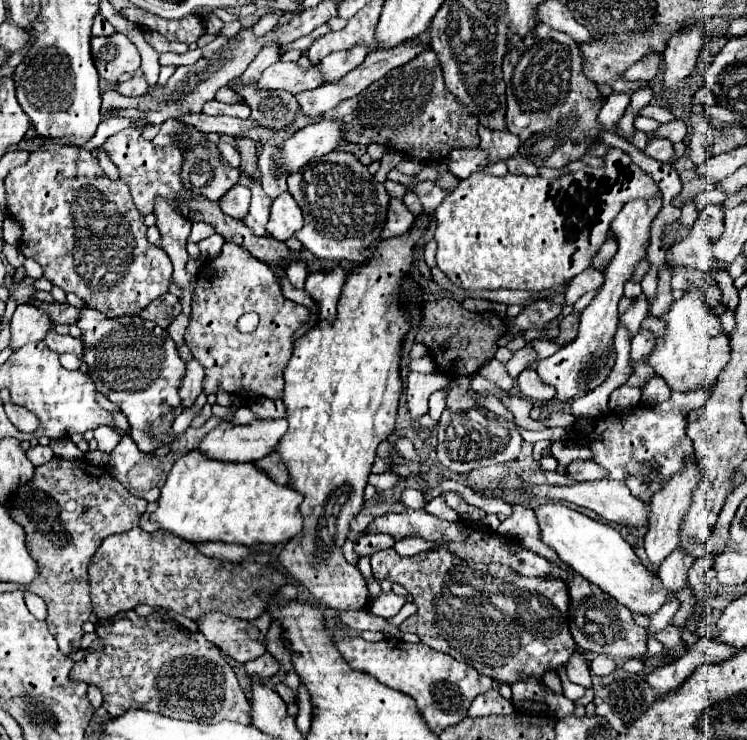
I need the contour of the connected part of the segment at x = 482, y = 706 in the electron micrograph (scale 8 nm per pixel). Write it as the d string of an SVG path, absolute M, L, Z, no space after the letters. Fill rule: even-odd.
M488 690L476 696L476 700L470 706L468 716L490 716L490 714L502 716L502 714L512 714L512 712L514 712L514 706L510 700L504 700L498 690Z

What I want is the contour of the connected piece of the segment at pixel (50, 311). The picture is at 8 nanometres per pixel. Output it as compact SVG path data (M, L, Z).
M30 298L28 304L36 306L38 310L42 310L44 314L50 316L50 322L56 326L56 324L74 324L76 322L76 316L78 316L78 308L76 306L70 306L70 304L48 304L48 302L40 302L40 300L34 300Z

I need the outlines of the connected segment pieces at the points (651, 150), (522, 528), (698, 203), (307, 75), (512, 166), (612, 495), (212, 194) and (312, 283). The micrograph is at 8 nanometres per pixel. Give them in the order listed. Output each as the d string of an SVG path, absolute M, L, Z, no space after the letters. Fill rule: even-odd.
M648 136L650 140L650 146L646 146L646 156L658 160L658 162L674 162L674 148L672 148L672 142L670 140L656 140L652 136Z
M508 502L512 506L512 516L510 520L504 520L500 526L498 526L498 532L506 538L518 538L526 548L538 552L540 556L556 562L556 564L562 564L558 560L556 554L550 552L550 548L546 544L542 544L540 540L540 528L536 524L536 516L534 516L534 510L532 508L526 508L524 504L520 502Z
M714 188L705 190L694 198L694 204L698 213L700 213L707 204L722 204L726 196Z
M276 62L260 74L256 86L260 90L286 90L290 94L296 94L302 90L322 86L322 80L314 64L308 72L304 72L302 68L298 68L296 62Z
M520 154L512 156L512 160L506 162L508 164L508 172L510 174L524 174L524 176L538 176L538 166L528 162L526 158L522 158Z
M594 480L594 482L578 482L574 486L532 486L530 494L540 496L544 500L568 500L574 502L576 506L584 506L594 510L600 518L606 522L616 522L620 526L630 526L630 528L644 528L648 526L650 520L650 506L644 504L642 500L634 498L626 484L620 484L616 480Z
M214 144L208 148L190 148L184 154L182 168L184 186L208 200L220 200L240 180L240 170L232 168L214 152Z
M340 270L308 274L304 290L312 296L314 302L318 302L322 320L334 322L336 306L338 306L344 282L346 282L346 274L342 274Z

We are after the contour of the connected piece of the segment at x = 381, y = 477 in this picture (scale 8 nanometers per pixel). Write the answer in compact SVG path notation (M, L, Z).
M386 472L383 474L371 473L368 478L368 483L381 492L386 489L393 488L399 481L400 477L392 472Z

